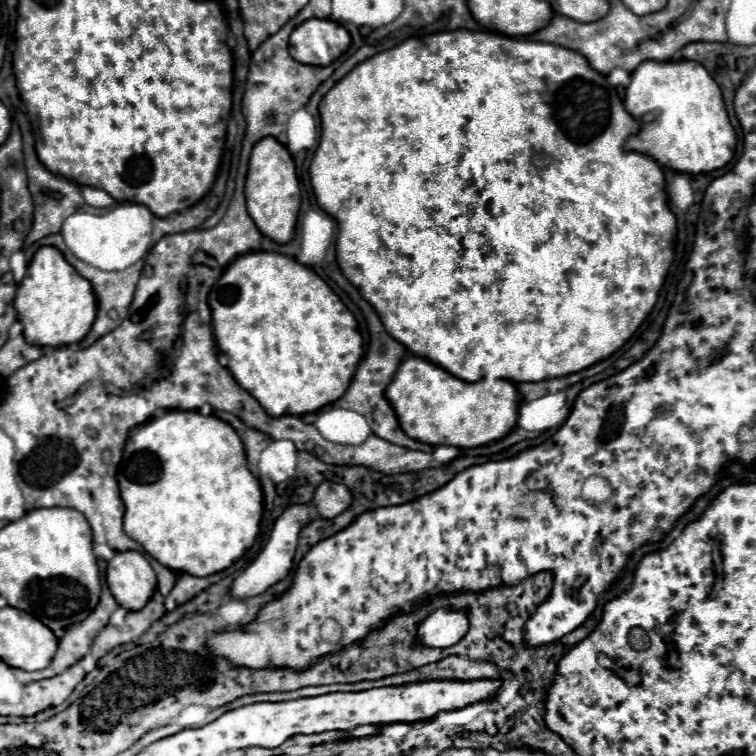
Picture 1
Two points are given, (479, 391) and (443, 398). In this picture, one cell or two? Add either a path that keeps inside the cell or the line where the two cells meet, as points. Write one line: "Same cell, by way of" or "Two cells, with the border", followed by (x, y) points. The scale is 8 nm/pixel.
Same cell, by way of (448, 401)

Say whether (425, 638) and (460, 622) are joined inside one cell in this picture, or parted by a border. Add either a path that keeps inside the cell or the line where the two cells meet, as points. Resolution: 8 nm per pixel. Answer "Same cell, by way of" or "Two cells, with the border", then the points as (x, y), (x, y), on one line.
Same cell, by way of (430, 638)

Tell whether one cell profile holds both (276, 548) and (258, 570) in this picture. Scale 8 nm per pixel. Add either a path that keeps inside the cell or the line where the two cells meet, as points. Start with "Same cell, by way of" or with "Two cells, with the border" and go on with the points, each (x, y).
Same cell, by way of (272, 564)

